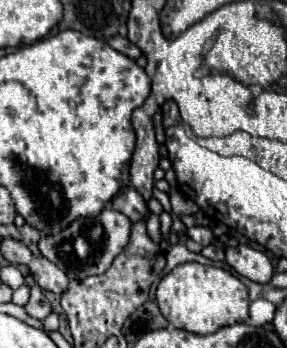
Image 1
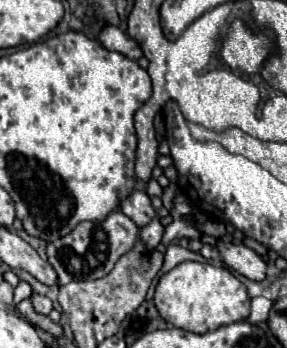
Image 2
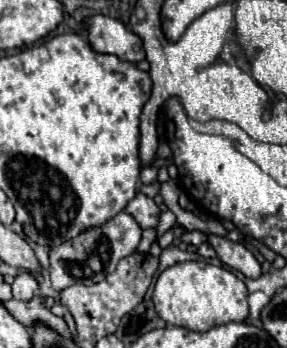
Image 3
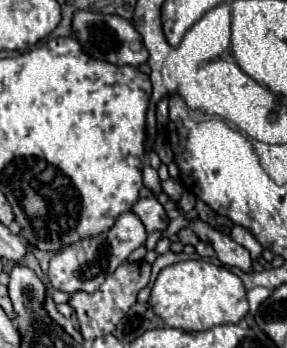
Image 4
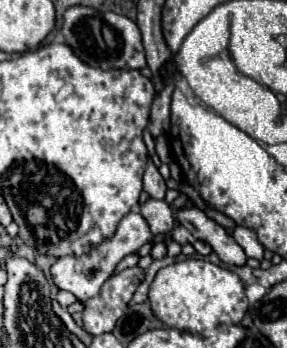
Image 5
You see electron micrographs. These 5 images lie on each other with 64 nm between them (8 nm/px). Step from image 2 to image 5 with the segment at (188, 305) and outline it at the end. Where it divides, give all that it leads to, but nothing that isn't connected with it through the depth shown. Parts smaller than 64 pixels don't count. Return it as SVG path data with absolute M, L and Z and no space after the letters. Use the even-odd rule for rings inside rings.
M196 258L164 266L150 286L148 300L152 312L156 312L166 326L186 332L204 332L220 324L238 324L248 310L242 280L226 268Z

